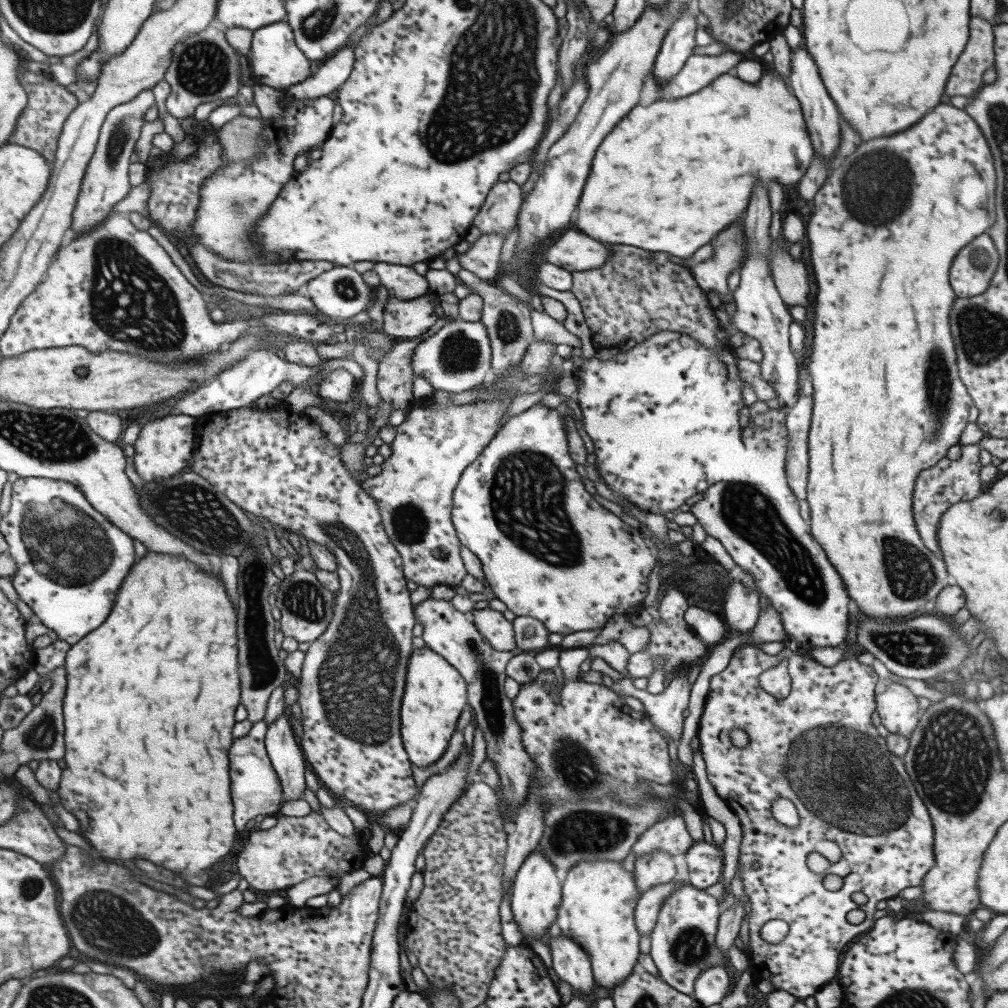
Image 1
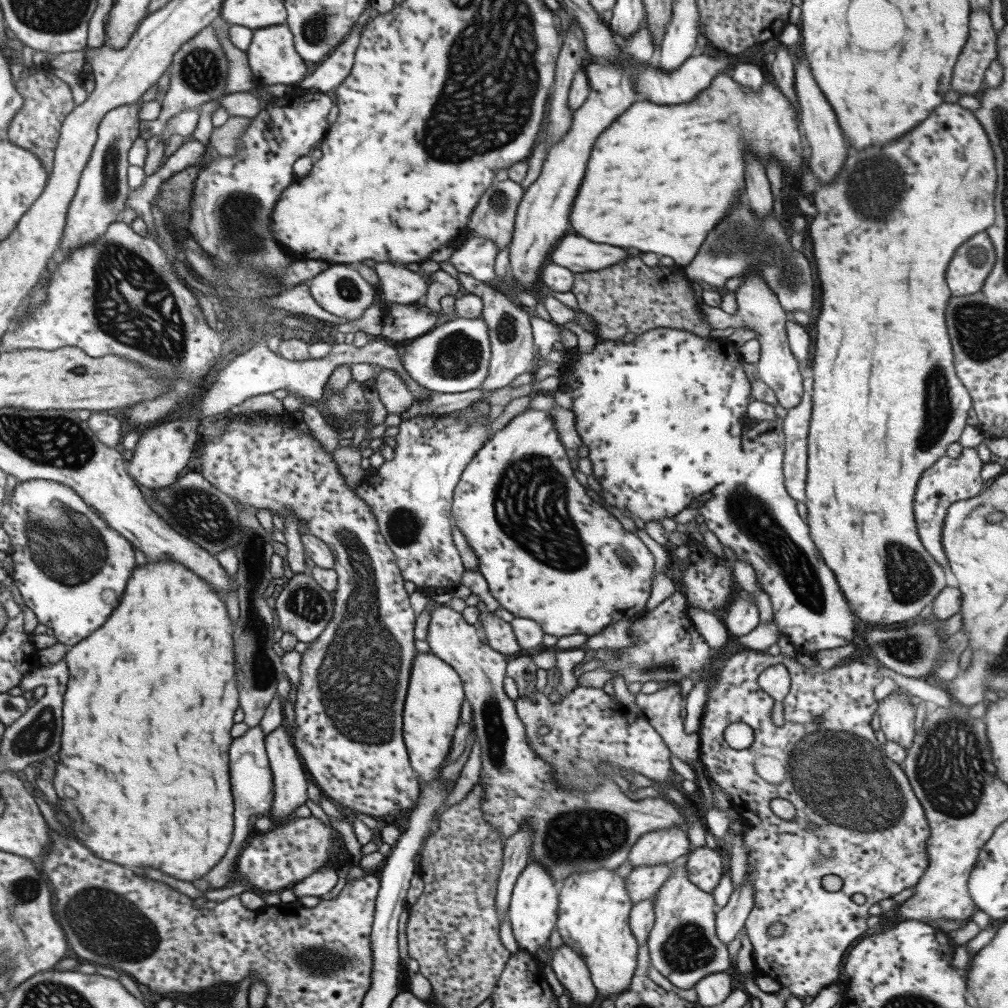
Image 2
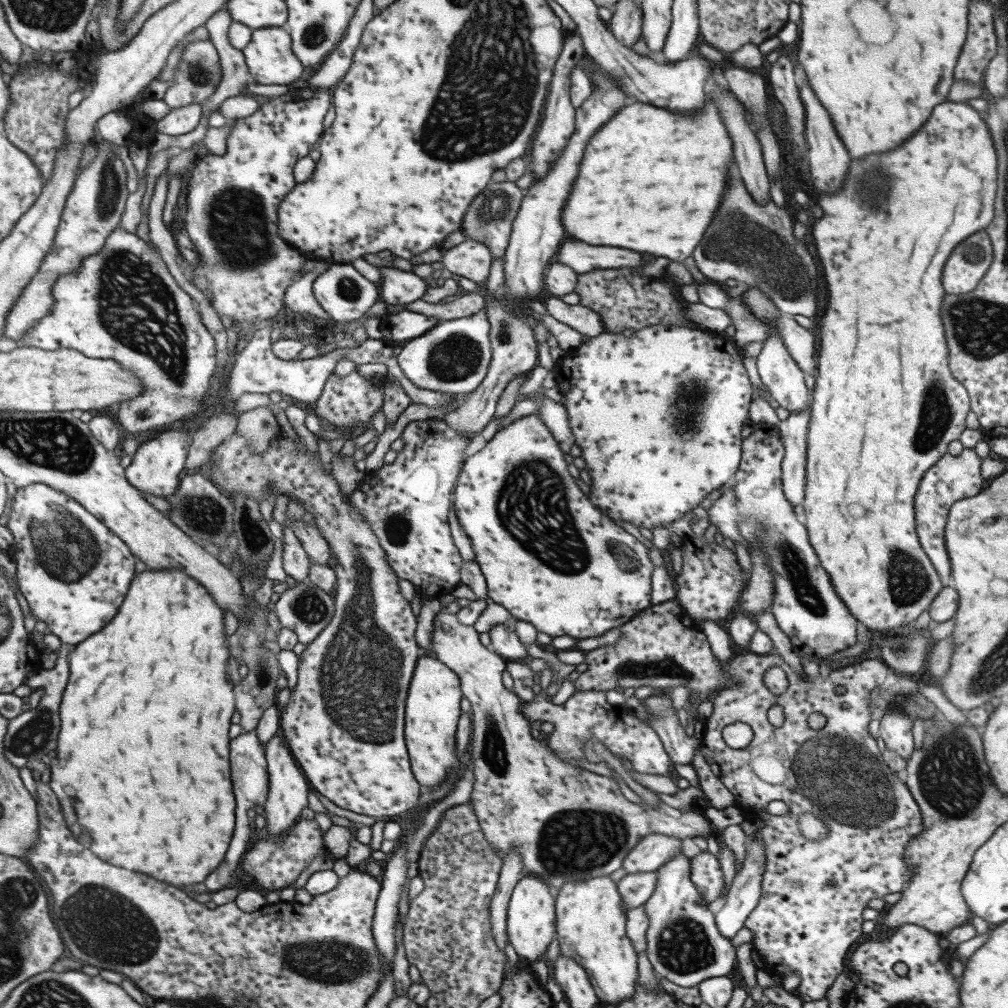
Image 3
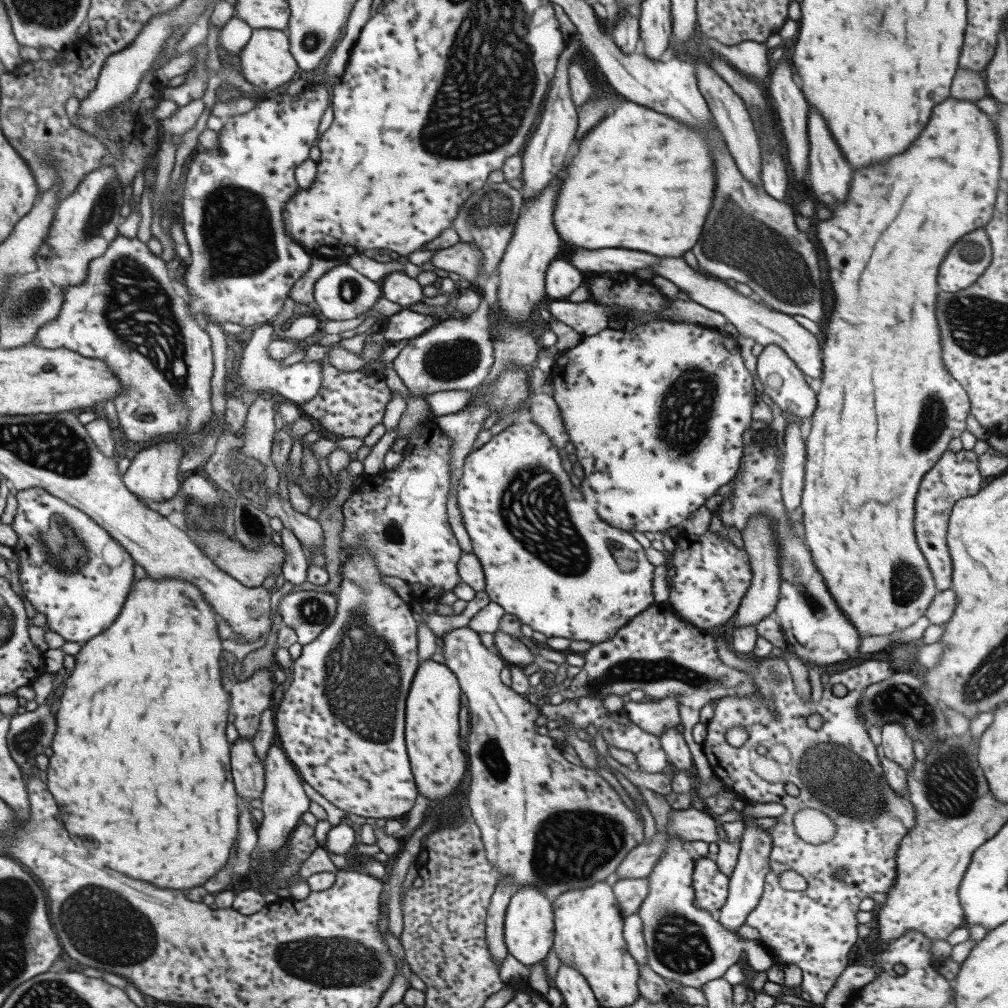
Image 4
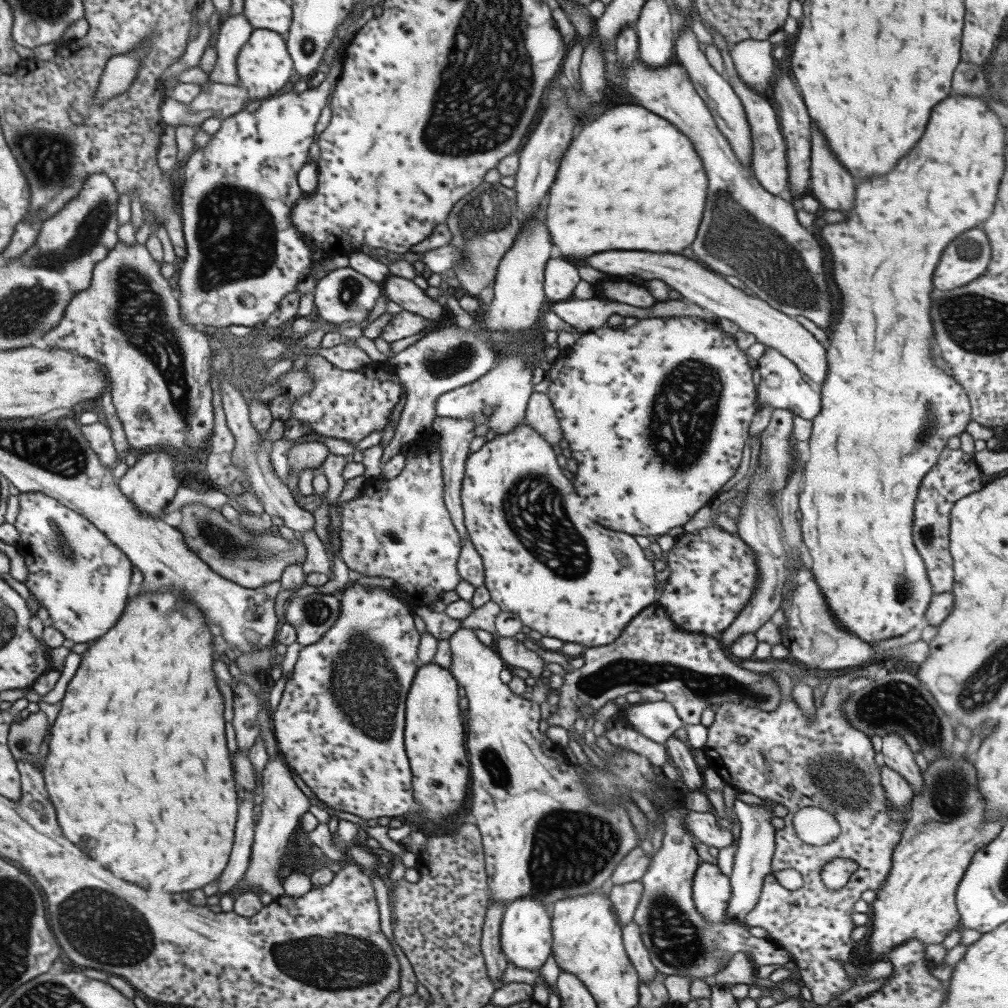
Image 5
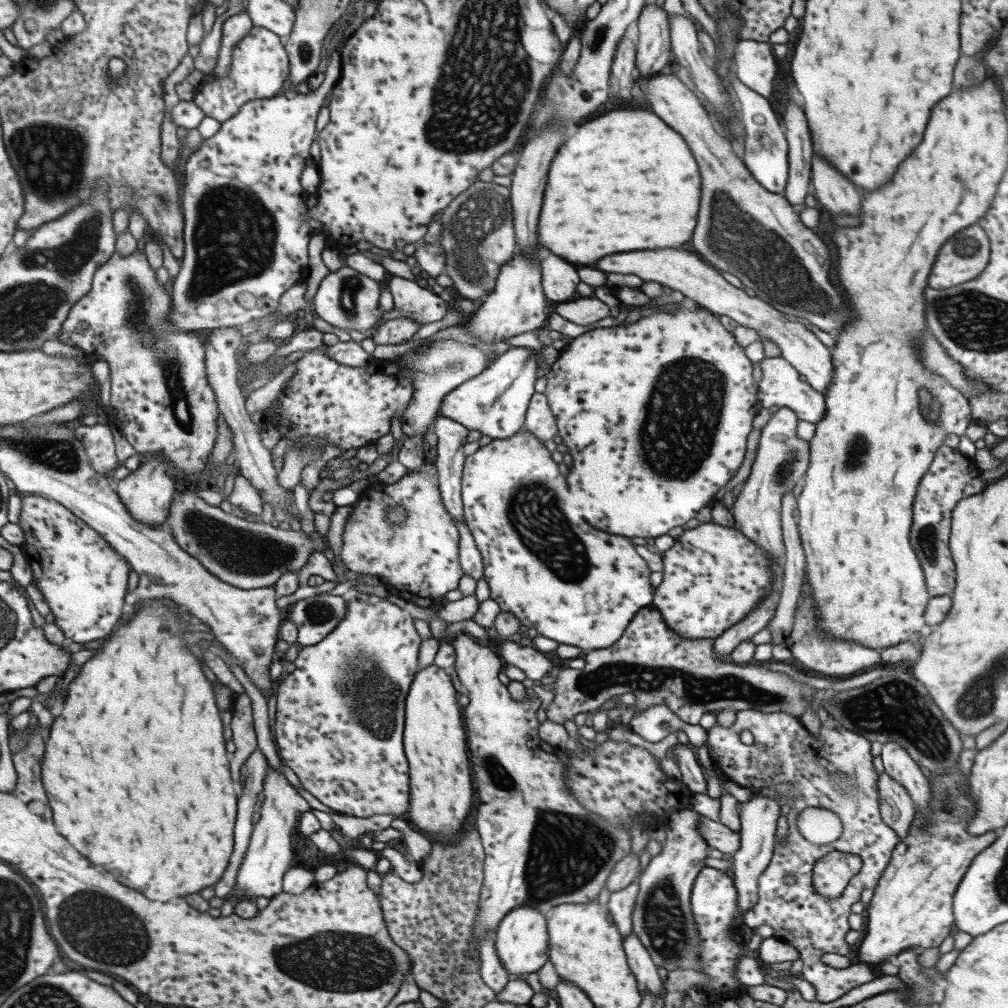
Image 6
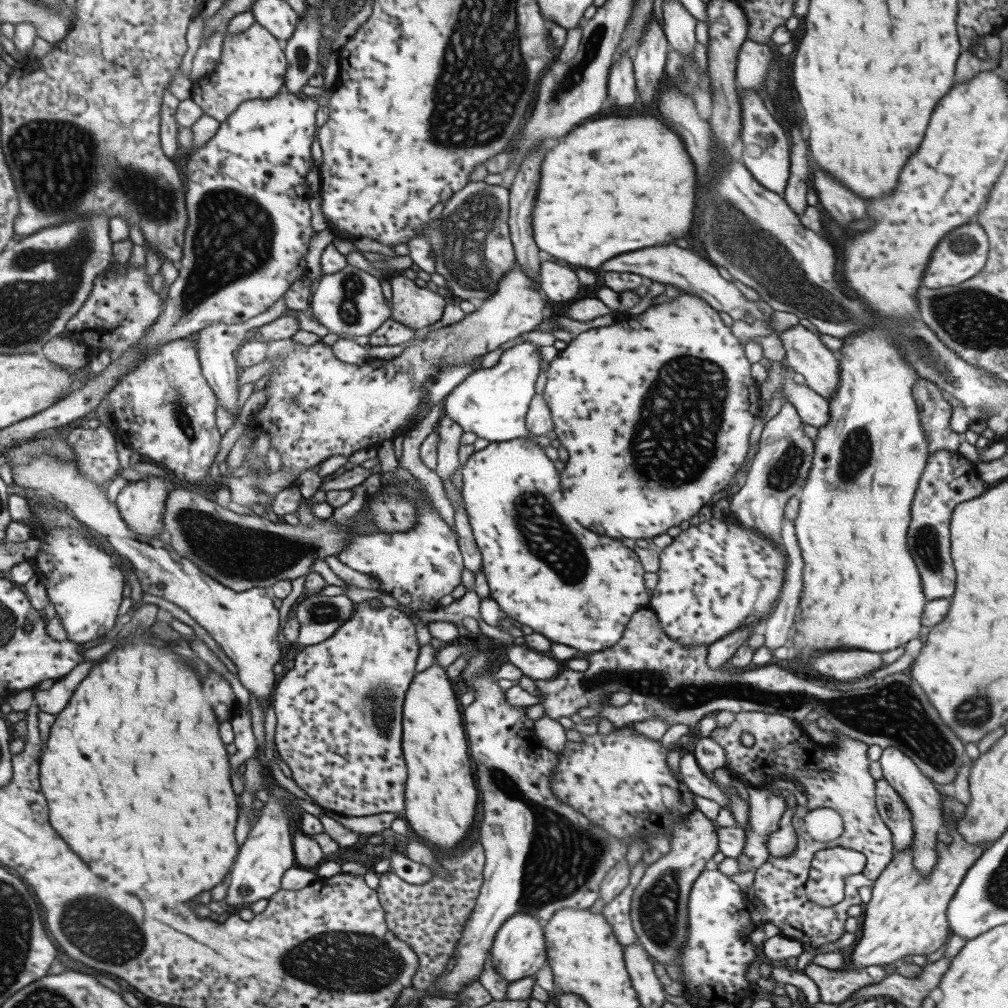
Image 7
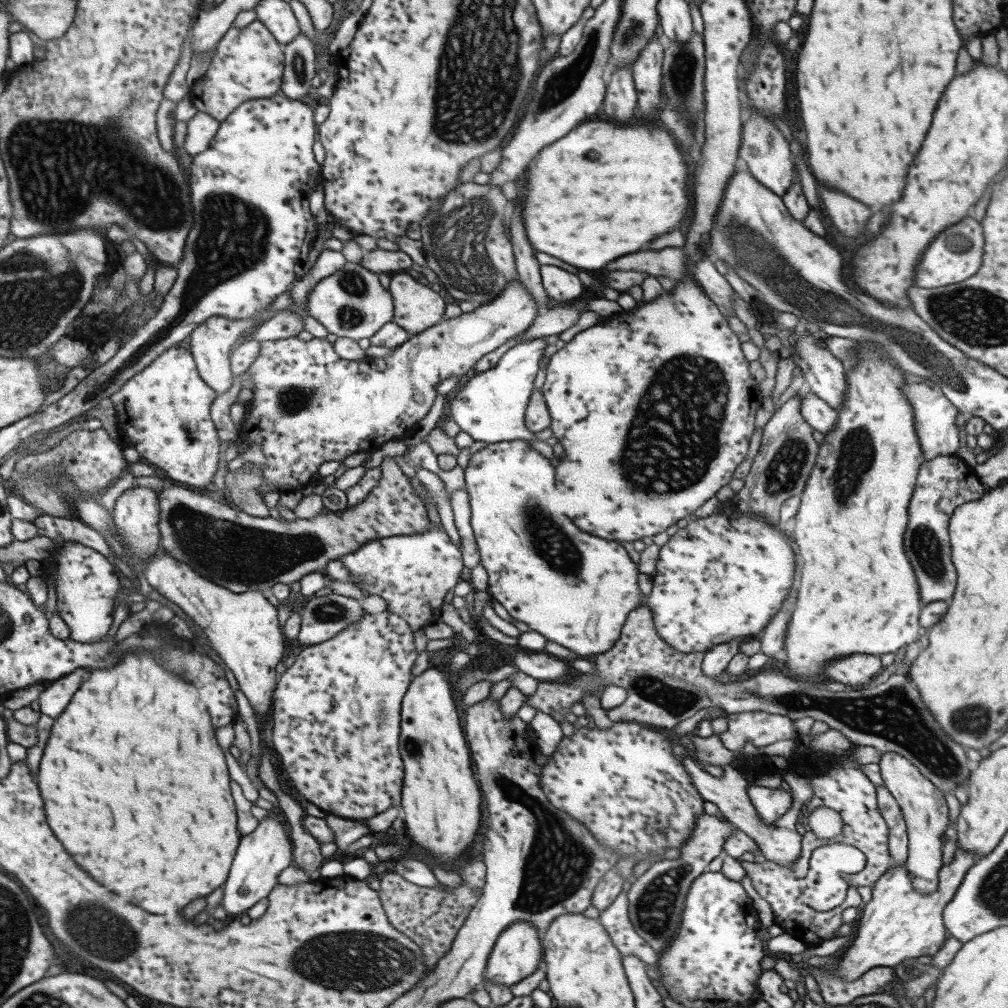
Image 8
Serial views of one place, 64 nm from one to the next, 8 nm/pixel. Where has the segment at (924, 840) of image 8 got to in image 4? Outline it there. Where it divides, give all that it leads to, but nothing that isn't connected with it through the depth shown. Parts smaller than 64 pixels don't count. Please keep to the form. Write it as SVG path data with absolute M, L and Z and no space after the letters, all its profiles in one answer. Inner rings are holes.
M898 722L885 723L881 728L881 748L884 756L899 763L906 774L914 761L912 742L907 738L903 725Z

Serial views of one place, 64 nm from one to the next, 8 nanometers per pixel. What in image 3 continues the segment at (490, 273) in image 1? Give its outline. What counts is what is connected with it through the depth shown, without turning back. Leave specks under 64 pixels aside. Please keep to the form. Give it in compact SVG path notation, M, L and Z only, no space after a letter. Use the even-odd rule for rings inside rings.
M465 239L461 243L445 250L441 264L453 275L472 280L476 283L485 282L489 274L491 254L485 243L473 239Z

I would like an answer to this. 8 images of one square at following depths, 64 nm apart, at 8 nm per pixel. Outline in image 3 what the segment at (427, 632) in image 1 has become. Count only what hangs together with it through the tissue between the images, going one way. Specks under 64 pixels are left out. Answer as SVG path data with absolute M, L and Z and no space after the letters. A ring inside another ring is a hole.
M441 609L436 611L436 615L432 620L431 631L431 648L435 653L436 659L439 662L445 664L447 668L450 668L457 676L460 682L460 691L462 697L466 698L470 704L470 719L471 719L471 752L473 757L473 786L470 793L469 802L473 805L475 816L478 823L482 828L484 837L487 842L492 846L494 853L502 858L509 852L515 849L520 852L522 858L522 874L529 873L538 876L538 879L544 880L545 884L548 884L550 893L555 898L558 890L562 887L564 882L569 880L585 880L589 877L596 877L599 875L609 875L613 870L621 867L621 863L625 858L625 855L633 848L634 844L639 842L640 838L643 838L646 834L659 833L667 836L674 836L683 840L683 838L692 838L695 835L701 835L703 838L707 836L716 837L708 820L700 813L692 810L679 810L668 806L667 804L659 801L656 805L649 805L642 801L641 804L634 804L626 800L619 792L619 787L613 779L602 775L591 773L590 771L574 768L570 764L563 762L556 754L552 753L552 750L546 746L545 740L534 740L531 737L531 730L529 729L530 722L521 714L520 702L523 701L516 694L513 694L509 689L505 689L501 683L501 672L506 670L507 661L502 656L499 656L496 652L490 652L487 648L477 639L478 632L472 627L461 623L458 623L457 617L454 614L449 614L445 610Z

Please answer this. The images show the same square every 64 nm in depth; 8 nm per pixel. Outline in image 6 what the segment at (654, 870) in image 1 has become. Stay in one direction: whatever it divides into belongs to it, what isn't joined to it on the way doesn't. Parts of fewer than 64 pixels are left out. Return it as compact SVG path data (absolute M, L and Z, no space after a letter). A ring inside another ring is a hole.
M635 880L621 888L621 890L610 892L606 903L608 913L612 918L613 924L616 924L622 940L625 940L625 936L629 936L632 930L631 913L637 894L638 882Z

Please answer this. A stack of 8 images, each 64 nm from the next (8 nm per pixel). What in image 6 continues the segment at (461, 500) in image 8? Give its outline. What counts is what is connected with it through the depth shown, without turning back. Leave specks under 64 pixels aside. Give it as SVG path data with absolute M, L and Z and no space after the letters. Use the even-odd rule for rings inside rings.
M461 521L454 522L458 532L458 563L463 574L478 581L482 578L482 558L475 546L474 540L467 529L467 525Z

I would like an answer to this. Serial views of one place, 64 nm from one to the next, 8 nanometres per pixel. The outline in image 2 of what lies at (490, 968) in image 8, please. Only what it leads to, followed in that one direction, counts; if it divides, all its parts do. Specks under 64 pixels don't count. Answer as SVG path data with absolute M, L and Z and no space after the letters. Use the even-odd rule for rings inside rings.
M528 861L515 879L506 910L513 938L517 941L518 950L536 956L539 948L546 948L551 930L556 925L558 892L549 871L537 861Z

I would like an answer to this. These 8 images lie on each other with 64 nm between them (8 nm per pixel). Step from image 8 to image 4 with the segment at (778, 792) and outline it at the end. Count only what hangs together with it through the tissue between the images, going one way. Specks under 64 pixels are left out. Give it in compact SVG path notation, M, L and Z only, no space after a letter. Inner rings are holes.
M736 798L732 801L732 808L735 809L741 816L744 829L739 842L739 852L736 858L736 863L733 872L728 876L728 891L725 902L720 906L719 916L717 921L726 930L738 930L744 924L745 918L749 912L755 908L755 905L760 899L762 888L764 885L764 876L769 872L769 853L771 850L771 839L769 838L767 829L761 829L753 825L753 818L757 816L748 816L742 812L744 801L741 798Z

